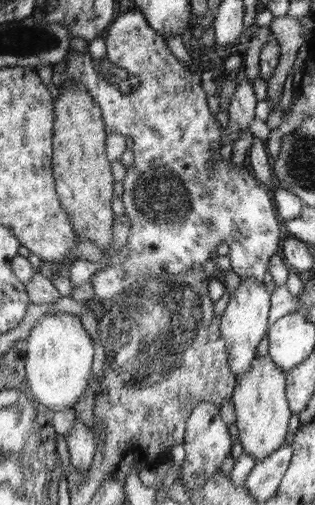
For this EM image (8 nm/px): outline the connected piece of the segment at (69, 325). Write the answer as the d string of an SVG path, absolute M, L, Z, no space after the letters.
M66 312L44 314L30 330L30 336L25 339L27 341L26 375L27 384L30 386L29 395L53 412L65 411L74 407L78 397L88 387L88 375L92 369L92 359L94 359L94 345L88 333L82 329L80 320L77 315Z

